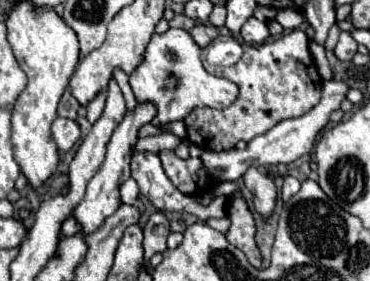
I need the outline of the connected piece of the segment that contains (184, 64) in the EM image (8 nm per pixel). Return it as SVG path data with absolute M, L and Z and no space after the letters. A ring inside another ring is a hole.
M168 29L162 35L156 33L148 43L144 61L130 75L130 85L136 95L136 101L150 101L156 105L158 113L152 121L154 125L184 119L198 105L224 109L238 97L236 83L216 77L202 67L200 51L202 49L196 45L192 35L184 29Z

